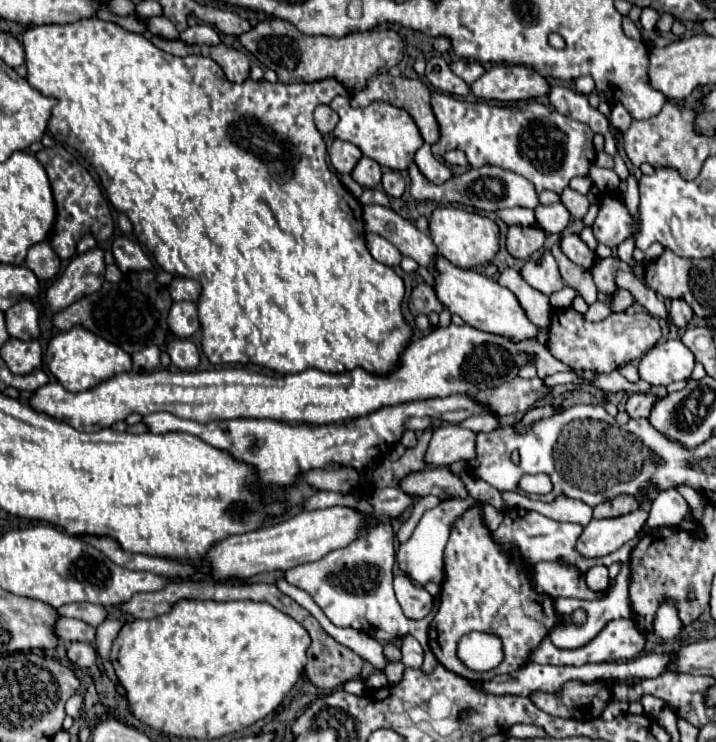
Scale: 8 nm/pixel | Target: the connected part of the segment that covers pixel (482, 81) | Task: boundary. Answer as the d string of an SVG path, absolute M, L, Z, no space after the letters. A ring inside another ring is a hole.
M500 64L484 72L472 86L472 94L484 100L528 100L550 92L550 82L540 72L520 64Z

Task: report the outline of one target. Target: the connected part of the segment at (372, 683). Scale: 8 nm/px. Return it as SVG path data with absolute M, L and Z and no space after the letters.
M374 670L374 672L364 680L364 684L366 684L368 690L376 690L376 688L384 688L384 686L388 686L388 678L386 678L384 672Z

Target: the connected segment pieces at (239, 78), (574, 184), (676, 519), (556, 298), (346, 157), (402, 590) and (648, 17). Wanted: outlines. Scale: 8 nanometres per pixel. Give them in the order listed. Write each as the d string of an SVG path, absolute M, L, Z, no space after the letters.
M218 44L210 48L210 58L224 70L230 82L244 82L250 76L250 60L240 50Z
M576 176L570 180L570 188L574 188L580 194L588 194L592 186L594 186L594 182L590 176Z
M664 490L656 496L650 510L650 530L678 528L684 520L692 520L690 506L678 490Z
M564 286L562 290L558 290L558 292L554 292L554 294L550 296L550 304L552 304L554 308L568 308L576 296L580 296L578 290L574 290L574 288L570 288L570 286Z
M334 140L330 148L330 162L336 168L336 172L350 174L360 158L362 158L362 152L358 146L344 140Z
M406 576L394 578L394 590L396 590L396 598L402 606L402 612L408 618L420 620L432 610L432 596L422 588L414 588Z
M644 8L642 16L640 16L640 26L646 32L652 32L656 28L656 20L658 20L658 12L654 8Z

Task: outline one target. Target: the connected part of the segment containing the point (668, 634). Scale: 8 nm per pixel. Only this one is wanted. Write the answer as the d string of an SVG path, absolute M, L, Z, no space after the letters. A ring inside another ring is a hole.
M674 600L660 602L660 606L654 614L654 624L652 624L654 636L660 640L672 640L680 634L682 628L684 628L684 624L678 616L678 604Z

